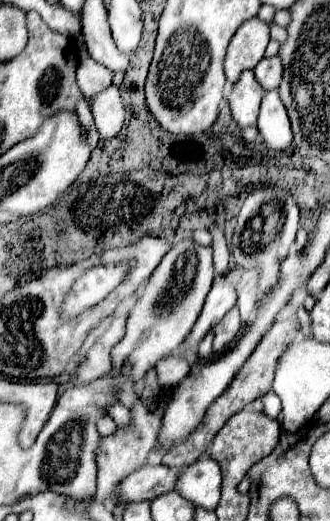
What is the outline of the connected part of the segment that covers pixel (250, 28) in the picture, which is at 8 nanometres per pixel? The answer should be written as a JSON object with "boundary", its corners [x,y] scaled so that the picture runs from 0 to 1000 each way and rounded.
{"boundary":[[[767,33],[742,40],[706,67],[688,109],[682,109],[682,148],[712,159],[742,132],[767,132],[803,102],[815,83],[815,44]]]}

